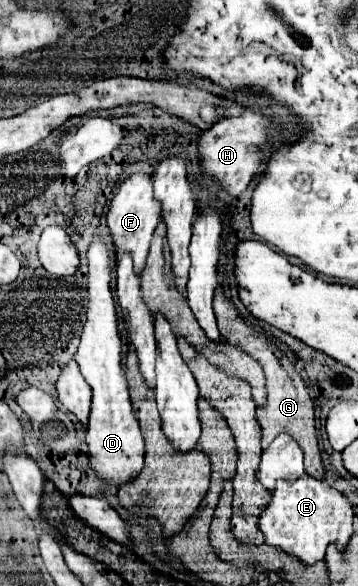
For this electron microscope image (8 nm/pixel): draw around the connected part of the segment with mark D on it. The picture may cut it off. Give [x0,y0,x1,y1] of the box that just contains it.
[76,236,144,488]

